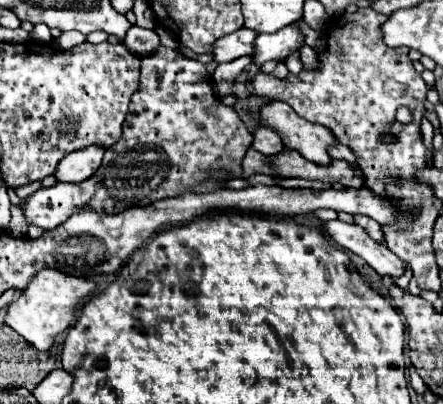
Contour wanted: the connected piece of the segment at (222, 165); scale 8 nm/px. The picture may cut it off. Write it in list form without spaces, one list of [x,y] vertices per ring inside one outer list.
[[[160,46],[152,56],[142,58],[140,86],[132,94],[130,108],[122,126],[122,136],[116,144],[106,150],[102,166],[94,176],[78,184],[56,184],[52,188],[40,188],[32,196],[24,198],[18,208],[24,214],[26,224],[40,226],[44,230],[54,230],[58,224],[66,222],[78,210],[94,210],[106,214],[118,214],[126,208],[154,204],[158,200],[194,192],[194,186],[208,180],[214,172],[228,172],[232,178],[242,174],[242,158],[250,148],[250,130],[240,120],[238,112],[230,106],[220,104],[210,86],[210,74],[206,66],[198,60],[188,60],[178,50]]]

